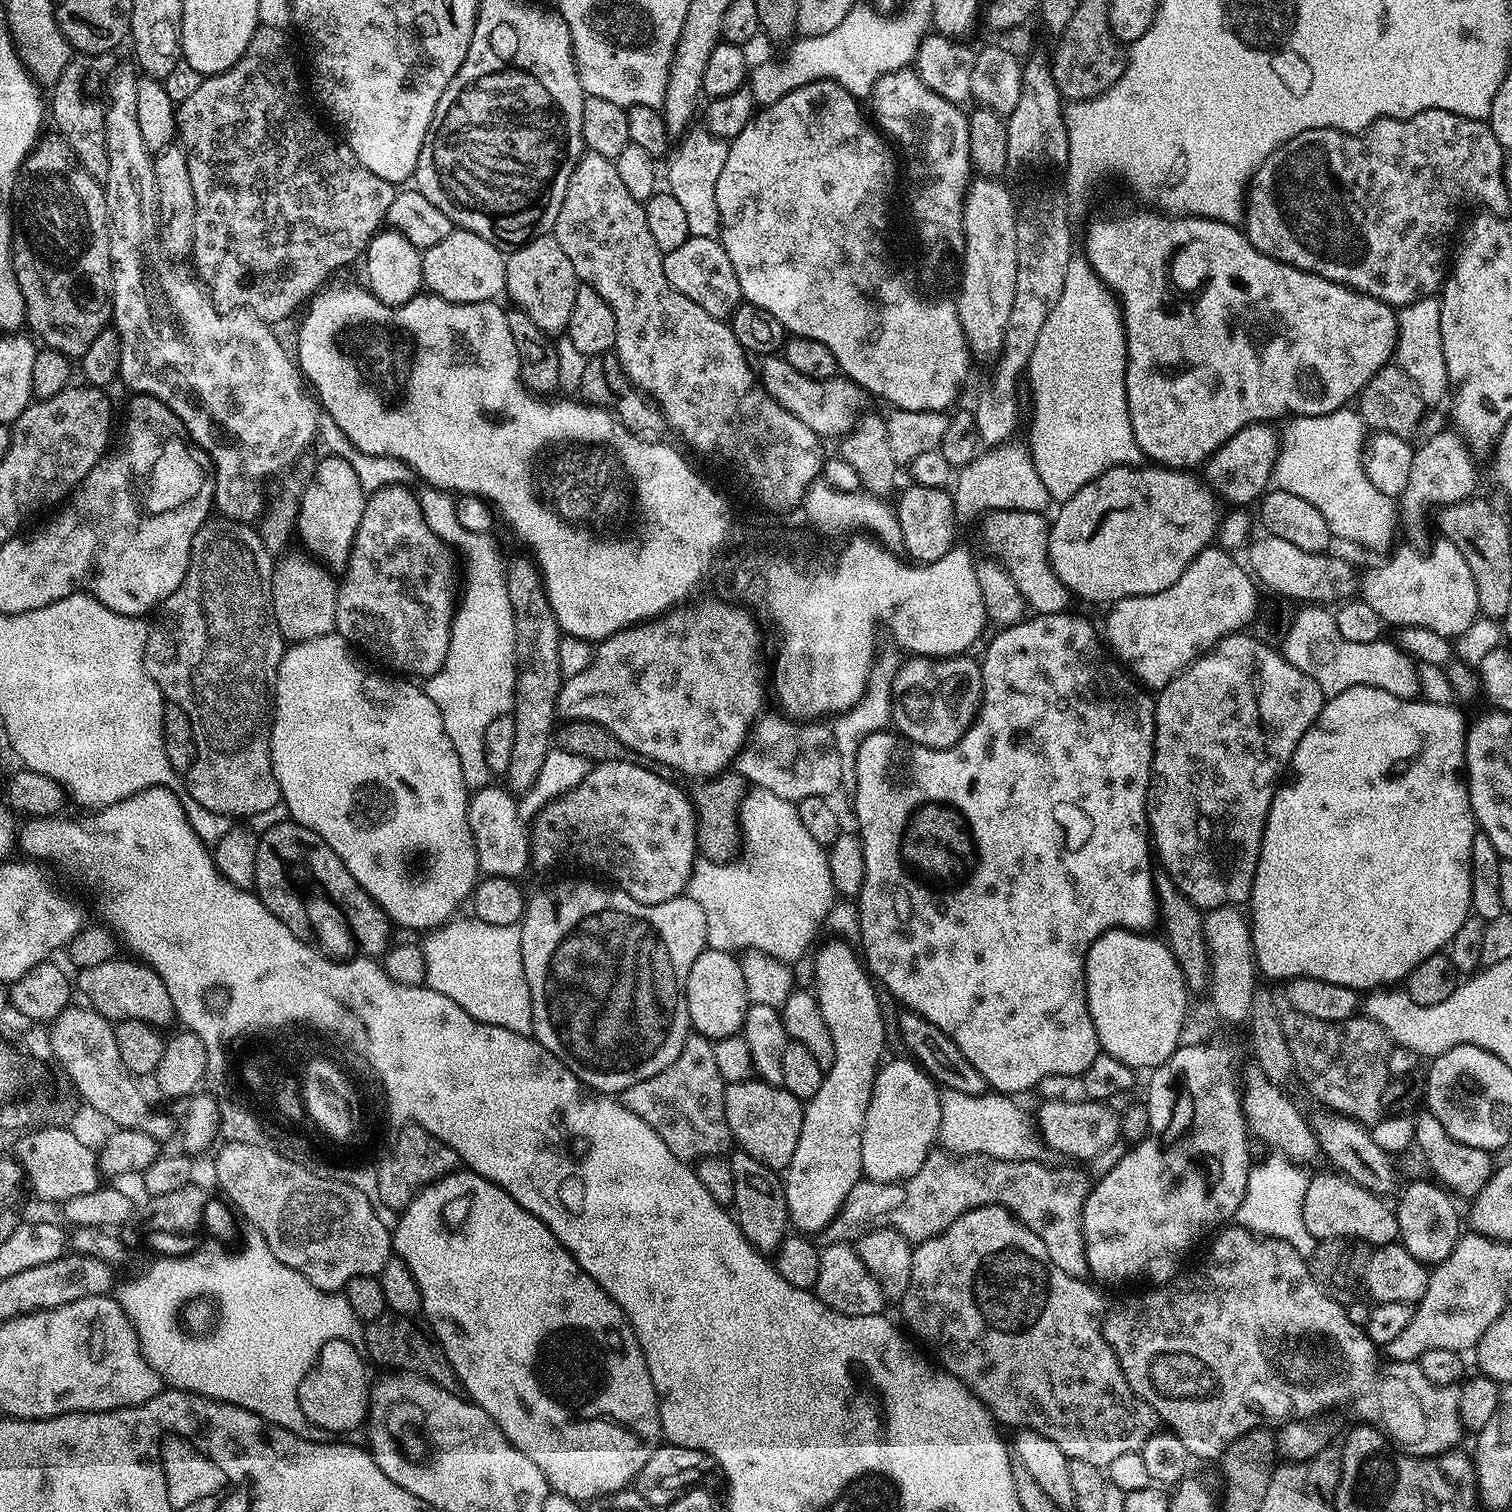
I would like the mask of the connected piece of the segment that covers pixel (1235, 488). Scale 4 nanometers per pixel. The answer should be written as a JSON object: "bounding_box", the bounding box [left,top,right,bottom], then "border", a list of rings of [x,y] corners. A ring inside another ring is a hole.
{"bounding_box":[1202,422,1282,506],"border":[[[1268,422],[1247,424],[1208,457],[1202,472],[1205,472],[1203,475],[1210,481],[1210,487],[1217,497],[1224,499],[1225,496],[1232,506],[1248,506],[1244,504],[1251,500],[1259,501],[1263,497],[1273,483],[1272,471],[1276,468],[1282,445],[1281,433],[1276,433],[1272,428],[1275,427]]]}

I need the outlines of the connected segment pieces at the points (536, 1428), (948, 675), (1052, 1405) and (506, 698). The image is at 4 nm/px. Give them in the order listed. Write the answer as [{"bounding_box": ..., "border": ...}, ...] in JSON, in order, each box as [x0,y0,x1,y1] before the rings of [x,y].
[{"bounding_box":[391,1170,662,1502],"border":[[[453,1170],[439,1179],[425,1184],[404,1205],[396,1225],[391,1229],[395,1255],[411,1270],[420,1291],[422,1316],[428,1319],[427,1327],[440,1349],[446,1354],[454,1374],[458,1374],[461,1389],[467,1399],[477,1404],[492,1421],[504,1431],[506,1437],[548,1480],[552,1492],[562,1494],[577,1502],[595,1500],[605,1492],[617,1492],[635,1481],[638,1470],[646,1466],[646,1458],[662,1443],[660,1431],[660,1400],[650,1378],[646,1358],[640,1349],[638,1338],[630,1326],[624,1311],[582,1270],[582,1266],[560,1245],[560,1239],[534,1214],[530,1214],[506,1190],[494,1182],[482,1178],[471,1170]]]},{"bounding_box":[891,656,984,748],"border":[[[912,656],[895,669],[891,723],[899,735],[927,748],[949,748],[964,737],[984,699],[984,675],[980,664],[970,657]]]},{"bounding_box":[899,1202,1158,1470],"border":[[[991,1202],[981,1203],[979,1208],[972,1208],[963,1212],[945,1232],[939,1232],[929,1240],[919,1241],[912,1250],[912,1269],[910,1270],[910,1286],[903,1296],[899,1297],[900,1312],[908,1323],[907,1331],[925,1340],[936,1351],[936,1356],[941,1360],[943,1367],[963,1382],[971,1390],[973,1396],[977,1396],[985,1408],[1001,1425],[1009,1424],[1012,1430],[1029,1428],[1056,1443],[1058,1447],[1068,1455],[1069,1460],[1081,1460],[1090,1462],[1090,1466],[1098,1466],[1101,1470],[1107,1469],[1118,1454],[1127,1452],[1139,1452],[1145,1442],[1158,1428],[1158,1417],[1148,1403],[1134,1394],[1132,1387],[1126,1382],[1122,1374],[1122,1366],[1114,1354],[1114,1350],[1106,1342],[1102,1331],[1102,1324],[1097,1318],[1103,1317],[1106,1312],[1106,1303],[1091,1288],[1093,1285],[1087,1279],[1079,1280],[1066,1270],[1058,1270],[1054,1262],[1046,1254],[1046,1246],[1034,1230],[1027,1228],[1017,1216],[1013,1216],[1008,1209],[1000,1204]]]},{"bounding_box":[418,486,516,790],"border":[[[427,486],[421,487],[421,489],[419,489],[418,492],[420,510],[424,515],[432,533],[434,533],[434,535],[436,535],[441,542],[447,545],[449,549],[457,548],[457,550],[464,555],[464,578],[466,580],[464,593],[462,593],[461,596],[459,593],[458,603],[455,605],[452,614],[450,646],[448,647],[448,653],[446,654],[444,665],[440,667],[440,669],[438,669],[433,676],[427,677],[427,679],[423,681],[422,687],[424,689],[424,693],[426,693],[430,698],[430,702],[434,702],[434,706],[438,706],[438,710],[442,714],[442,722],[446,726],[446,734],[450,734],[450,742],[454,746],[454,754],[458,754],[458,766],[462,766],[462,778],[468,784],[469,789],[475,790],[477,788],[485,787],[485,785],[491,781],[488,779],[493,779],[494,776],[491,770],[486,766],[486,746],[484,745],[484,739],[486,738],[486,726],[490,726],[490,722],[494,722],[494,718],[509,715],[509,713],[513,711],[516,703],[516,635],[514,634],[514,614],[512,613],[512,607],[510,606],[510,594],[508,593],[507,585],[500,584],[500,586],[498,586],[498,580],[503,581],[505,579],[506,566],[499,561],[500,554],[496,550],[496,544],[491,540],[492,536],[489,535],[489,533],[471,533],[470,530],[466,530],[466,528],[458,522],[456,500],[453,499],[449,493],[441,492],[438,488],[430,488]]]}]

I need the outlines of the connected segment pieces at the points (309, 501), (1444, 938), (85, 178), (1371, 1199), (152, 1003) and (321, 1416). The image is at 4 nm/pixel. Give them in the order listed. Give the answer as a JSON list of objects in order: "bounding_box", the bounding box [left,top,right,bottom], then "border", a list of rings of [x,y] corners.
[{"bounding_box":[295,454,366,570],"border":[[[331,454],[325,457],[325,460],[317,462],[308,485],[300,492],[300,513],[296,519],[295,535],[308,547],[306,552],[309,557],[329,569],[344,570],[348,567],[358,524],[362,522],[366,493],[350,462]]]},{"bounding_box":[1250,686,1478,990],"border":[[[1354,686],[1342,694],[1327,697],[1318,718],[1306,730],[1302,742],[1292,755],[1291,771],[1296,771],[1296,781],[1285,783],[1272,799],[1264,837],[1260,847],[1260,861],[1254,874],[1250,923],[1252,949],[1261,977],[1268,980],[1291,982],[1305,976],[1315,980],[1334,982],[1357,990],[1380,990],[1392,986],[1395,980],[1403,981],[1426,958],[1447,949],[1458,926],[1466,922],[1472,912],[1470,850],[1478,831],[1476,816],[1468,797],[1468,786],[1462,773],[1465,771],[1464,738],[1466,719],[1449,704],[1431,704],[1423,698],[1403,700],[1386,690],[1374,686]]]},{"bounding_box":[12,134,112,358],"border":[[[52,134],[49,140],[43,139],[39,146],[24,160],[20,175],[16,177],[14,189],[14,223],[12,226],[12,269],[16,275],[16,290],[22,301],[22,312],[28,315],[28,324],[44,339],[49,348],[58,350],[63,356],[80,358],[86,354],[90,344],[94,342],[101,331],[109,327],[112,318],[112,263],[110,262],[110,229],[108,226],[108,207],[104,197],[104,186],[95,180],[87,170],[80,165],[72,148],[59,135]]]},{"bounding_box":[1302,1170,1399,1246],"border":[[[1335,1170],[1313,1175],[1306,1186],[1302,1217],[1313,1238],[1322,1240],[1364,1240],[1370,1246],[1393,1243],[1399,1237],[1398,1218],[1393,1205],[1371,1190]]]},{"bounding_box":[74,958,174,1026],"border":[[[117,958],[107,960],[98,966],[79,969],[74,984],[77,989],[84,991],[89,1005],[111,1022],[121,1020],[144,1020],[147,1024],[161,1026],[160,1024],[173,1023],[174,1013],[170,1002],[170,990],[166,990],[166,982],[156,973],[151,964],[141,962],[139,959],[123,960]]]},{"bounding_box":[300,1342,370,1436],"border":[[[332,1342],[324,1348],[320,1364],[310,1372],[300,1390],[300,1400],[311,1420],[325,1426],[329,1434],[336,1436],[350,1432],[365,1423],[370,1399],[370,1379],[366,1374],[365,1359],[356,1346]]]}]

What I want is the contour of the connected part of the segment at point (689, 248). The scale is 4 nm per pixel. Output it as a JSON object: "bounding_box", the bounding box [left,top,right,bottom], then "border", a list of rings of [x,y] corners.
{"bounding_box":[663,236,742,321],"border":[[[689,236],[686,242],[682,242],[682,246],[678,246],[678,250],[663,253],[663,258],[670,286],[686,294],[690,302],[698,302],[698,306],[702,306],[706,314],[727,321],[742,303],[738,274],[734,274],[734,262],[730,262],[730,254],[726,254],[719,239]]]}

